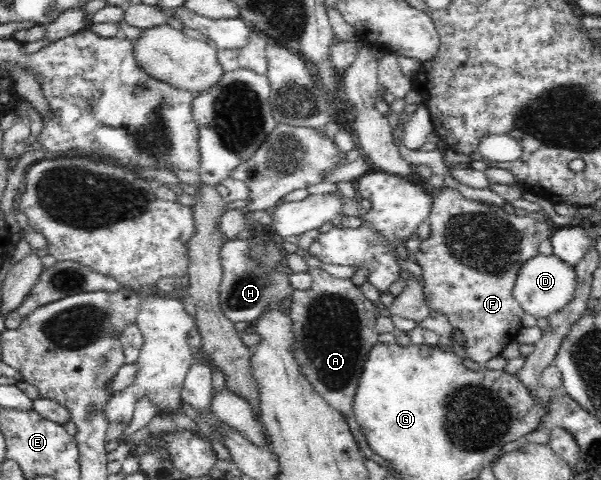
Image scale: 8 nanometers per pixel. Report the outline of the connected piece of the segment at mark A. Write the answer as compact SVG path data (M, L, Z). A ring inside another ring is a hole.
M309 267L306 272L311 274L311 286L306 290L294 289L287 304L291 336L294 337L294 342L290 346L291 352L317 394L323 397L329 406L346 416L353 412L354 397L364 364L367 362L369 352L377 344L377 336L380 334L376 327L375 307L351 278L335 278L318 267Z

